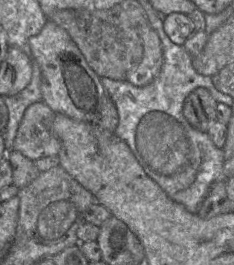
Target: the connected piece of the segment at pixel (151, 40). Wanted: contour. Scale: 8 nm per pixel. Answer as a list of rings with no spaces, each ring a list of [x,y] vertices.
[[[149,25],[141,27],[140,38],[143,56],[139,65],[130,70],[125,80],[137,87],[151,83],[159,74],[163,65],[161,42],[156,31]]]

